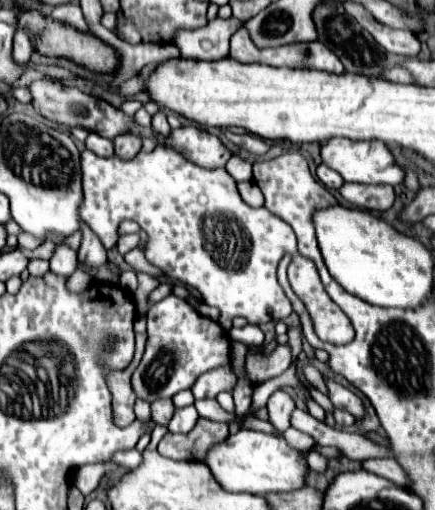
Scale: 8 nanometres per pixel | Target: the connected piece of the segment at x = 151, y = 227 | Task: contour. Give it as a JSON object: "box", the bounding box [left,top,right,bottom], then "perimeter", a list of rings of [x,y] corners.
{"box":[81,145,297,331],"perimeter":[[[157,145],[151,153],[143,153],[143,151],[141,151],[137,157],[133,157],[133,159],[129,159],[129,161],[123,161],[123,159],[119,159],[119,157],[99,157],[99,155],[95,155],[93,151],[83,151],[83,153],[81,153],[81,171],[83,171],[83,193],[85,193],[85,195],[83,195],[85,199],[83,199],[83,205],[81,205],[81,219],[83,219],[83,221],[91,227],[91,231],[101,239],[103,247],[105,247],[105,249],[115,247],[115,243],[117,243],[117,239],[119,239],[119,237],[117,237],[119,221],[123,221],[123,219],[133,219],[133,221],[137,221],[137,223],[141,225],[141,229],[149,235],[149,243],[147,243],[147,249],[145,249],[147,261],[153,263],[153,265],[157,265],[157,267],[161,267],[169,279],[177,279],[177,281],[181,281],[181,283],[185,283],[185,285],[197,289],[197,291],[201,293],[203,303],[213,305],[213,307],[217,307],[217,309],[221,311],[219,323],[221,323],[221,327],[223,327],[225,331],[231,329],[231,319],[233,319],[233,317],[245,317],[249,323],[261,325],[261,323],[267,323],[267,321],[281,321],[281,319],[285,319],[285,317],[289,317],[289,315],[293,313],[291,301],[285,297],[285,293],[283,293],[283,289],[281,289],[281,285],[279,285],[279,281],[277,281],[277,263],[279,263],[279,259],[281,259],[285,253],[295,253],[295,251],[297,251],[295,233],[293,233],[293,229],[291,229],[283,219],[279,219],[277,215],[269,213],[265,207],[257,207],[257,209],[249,207],[249,205],[241,199],[241,195],[239,195],[239,191],[237,191],[235,179],[233,179],[225,169],[201,169],[199,165],[187,161],[187,159],[185,159],[183,155],[179,155],[177,151],[169,151],[167,147]]]}

